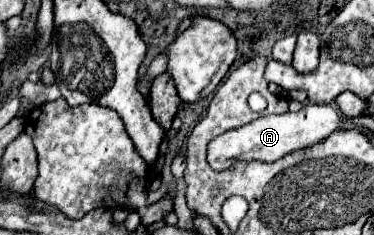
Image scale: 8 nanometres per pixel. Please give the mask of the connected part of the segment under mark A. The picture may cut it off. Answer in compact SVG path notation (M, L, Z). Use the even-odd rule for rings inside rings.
M308 103L304 105L300 111L292 113L284 113L284 115L266 115L266 117L258 117L256 121L240 127L240 129L232 129L226 131L224 135L216 137L214 141L210 141L208 145L208 163L212 169L222 171L226 167L230 167L234 161L244 159L244 161L276 161L292 151L298 149L306 149L310 145L322 143L324 137L330 137L334 131L340 129L342 125L342 115L338 113L334 103L328 105L318 105L318 103Z

